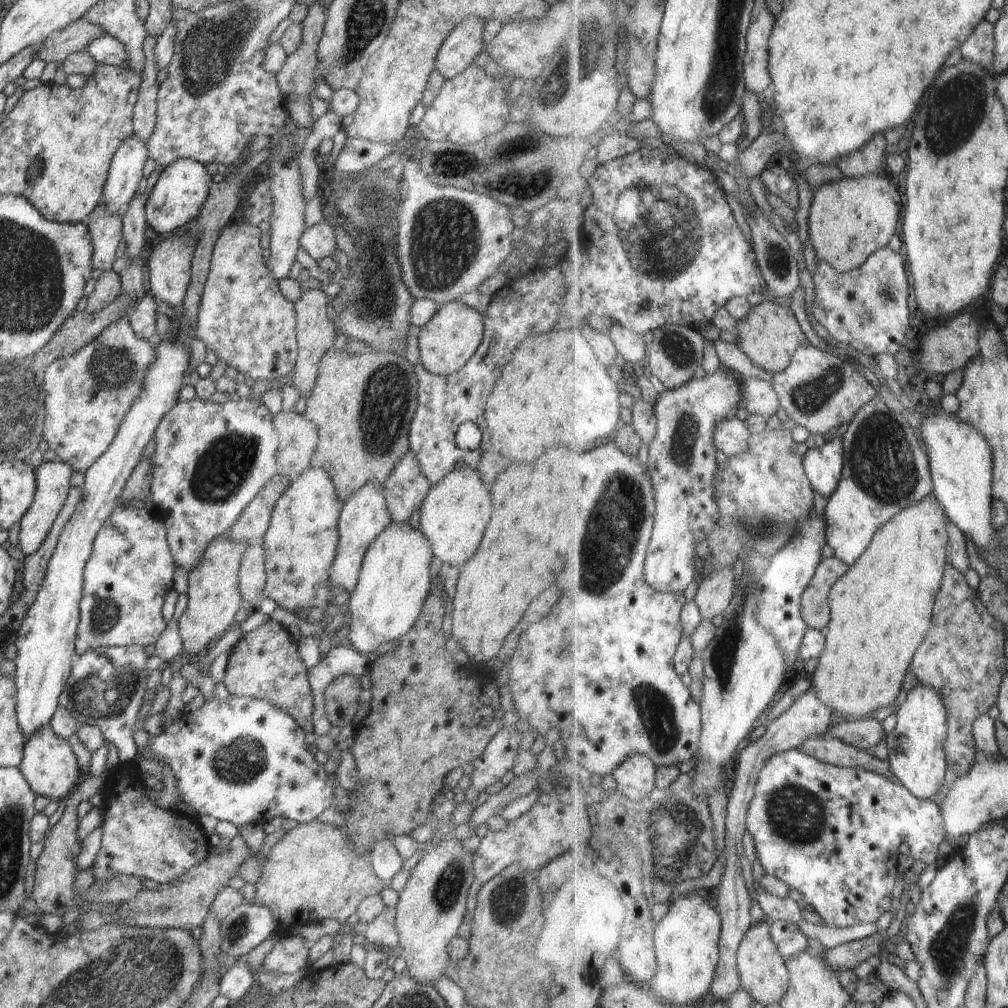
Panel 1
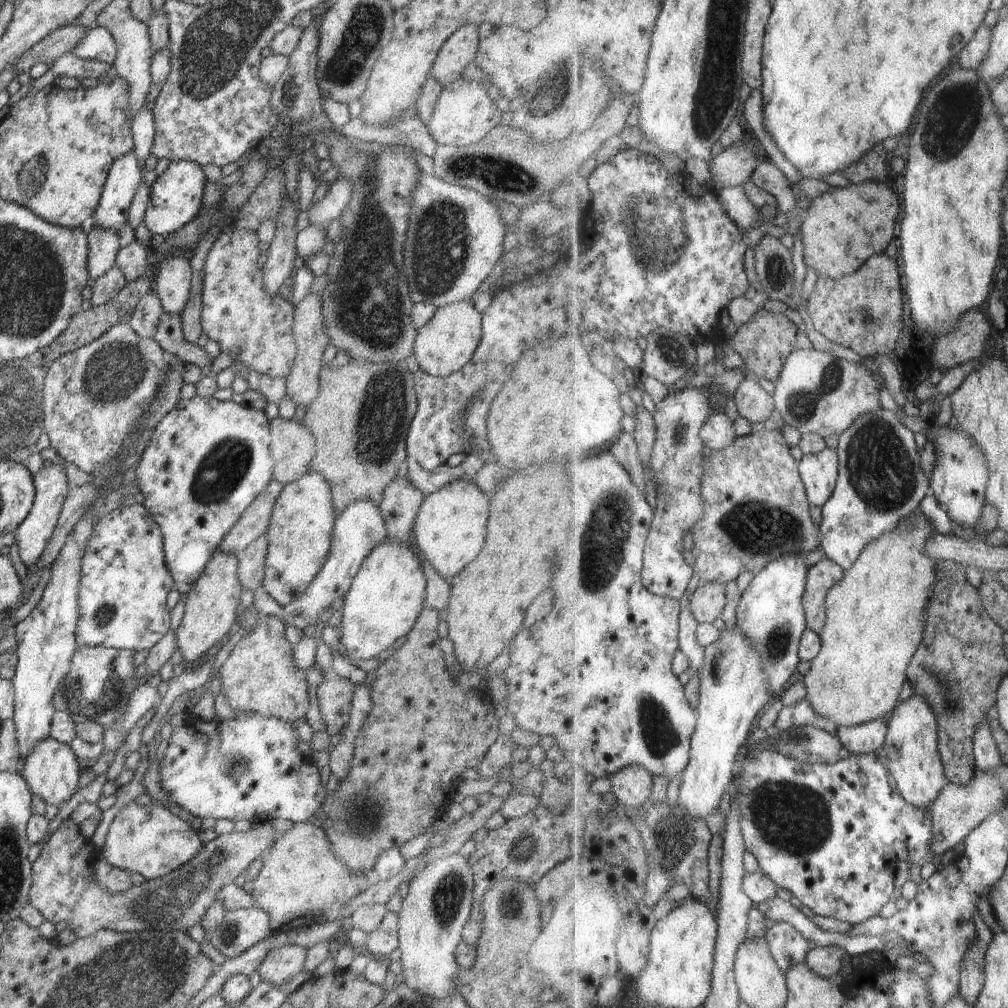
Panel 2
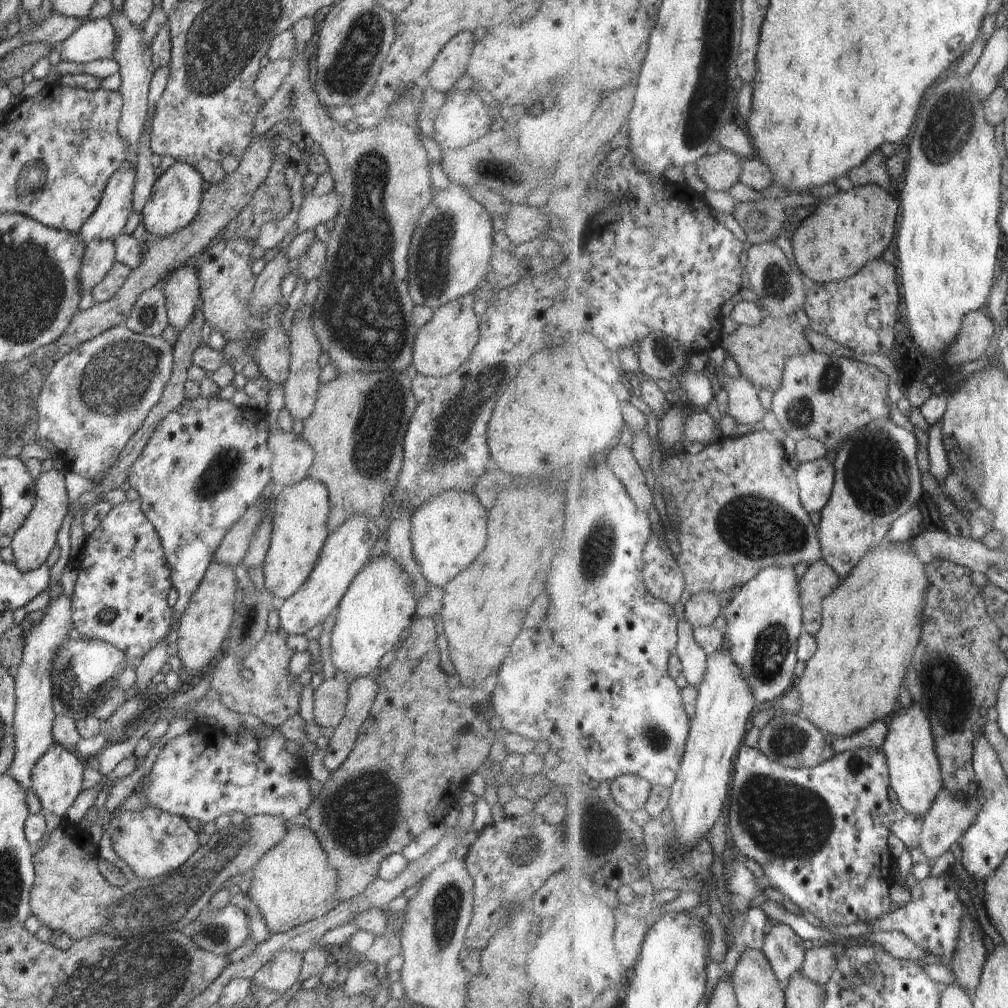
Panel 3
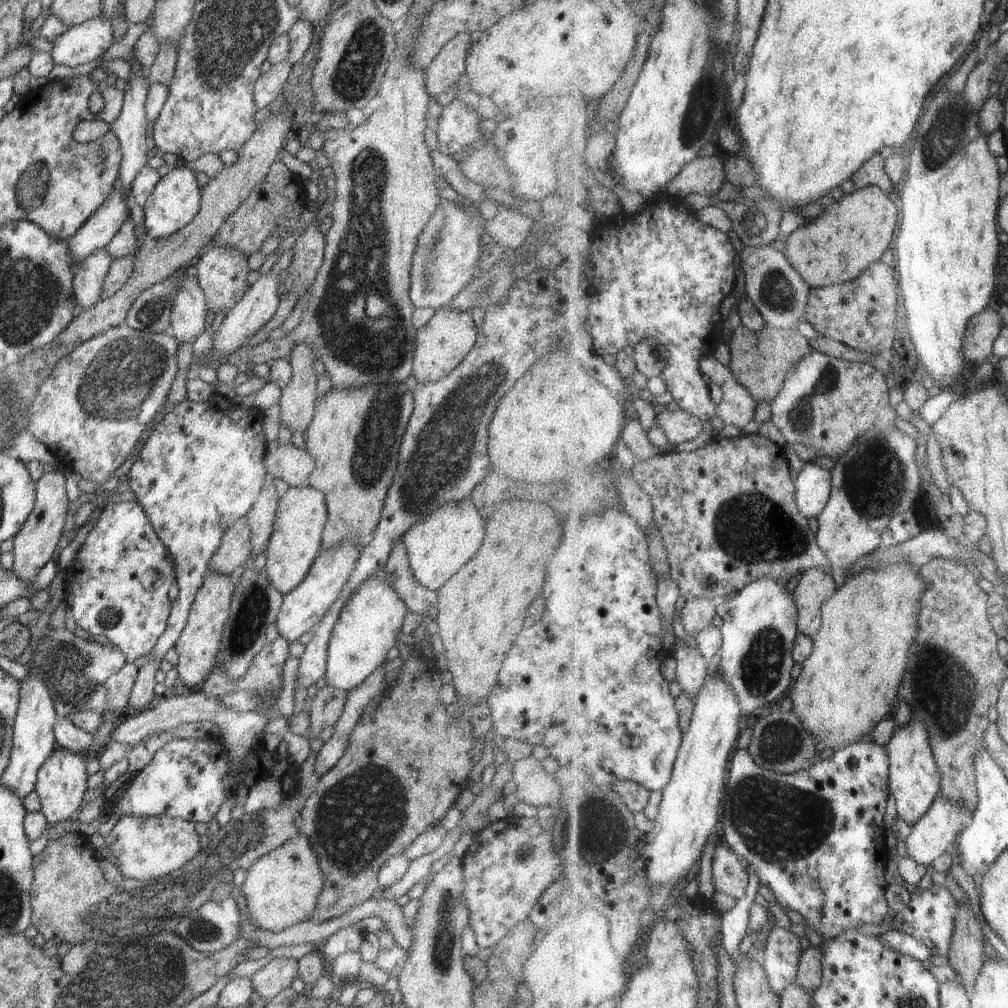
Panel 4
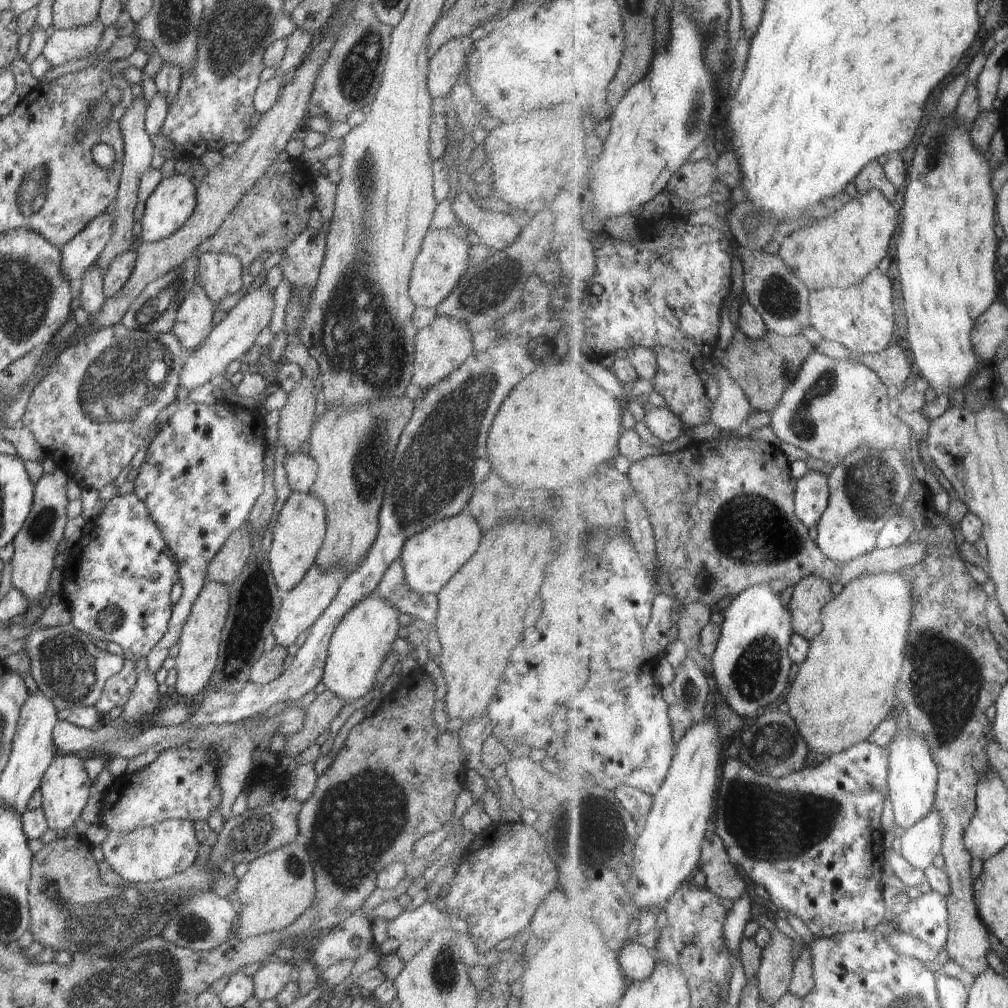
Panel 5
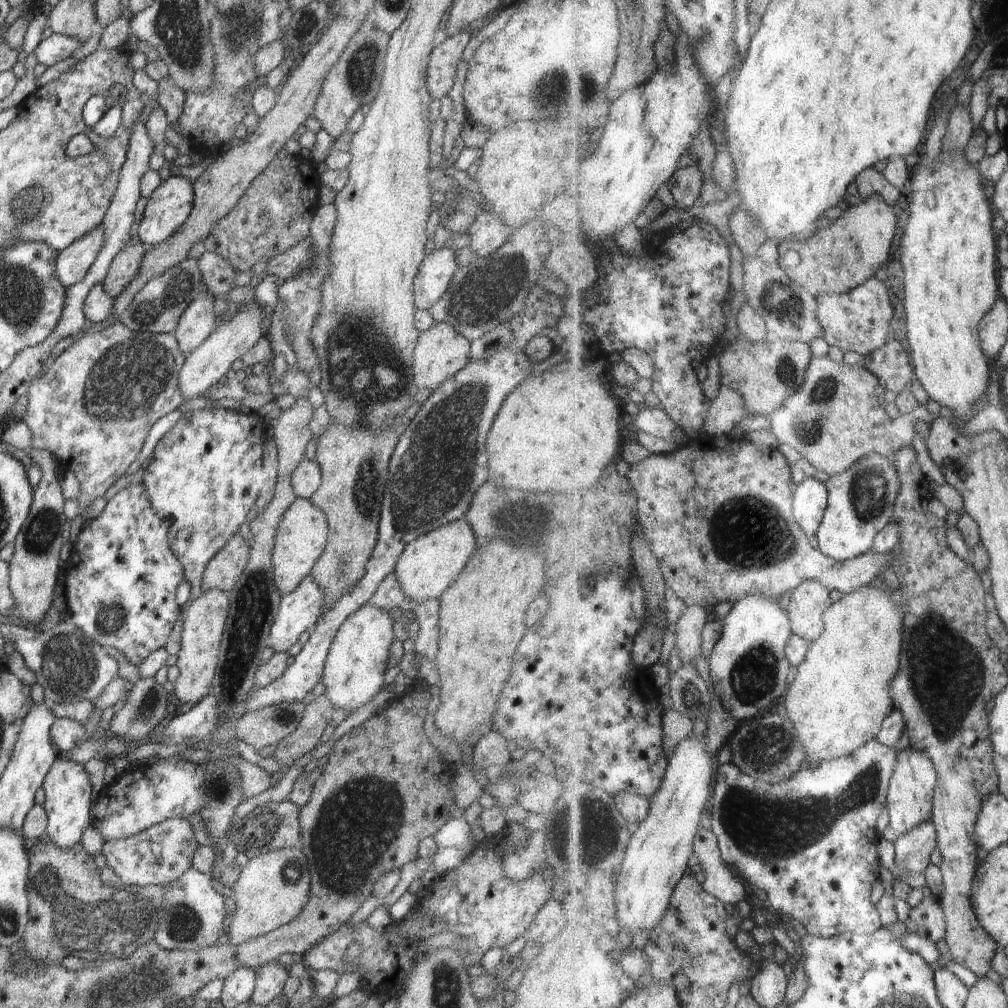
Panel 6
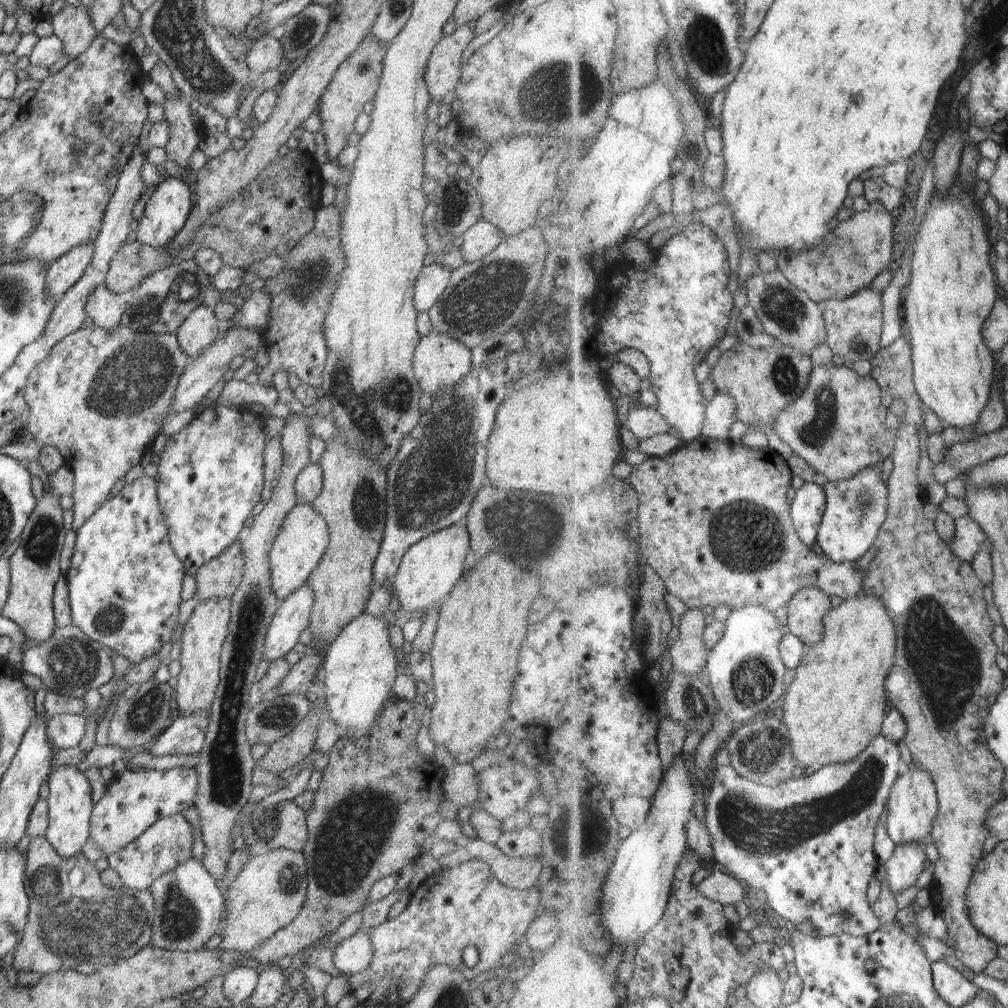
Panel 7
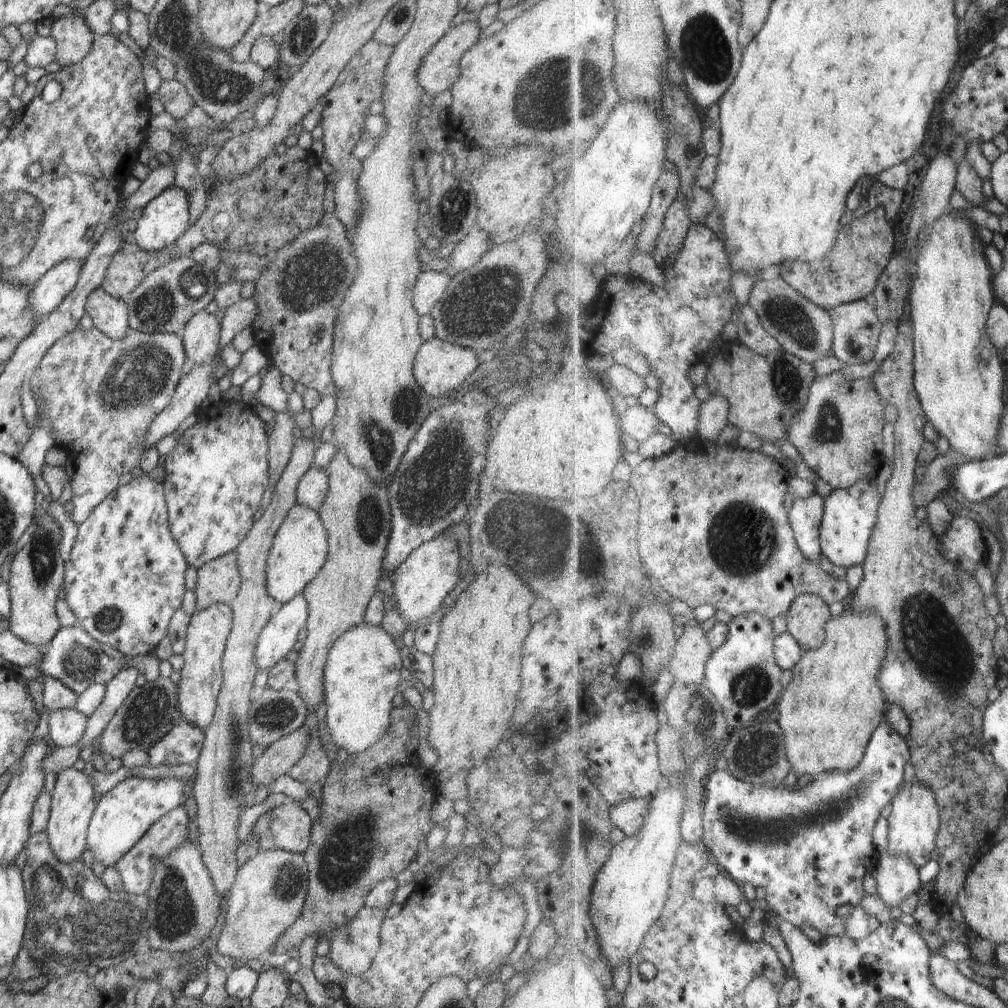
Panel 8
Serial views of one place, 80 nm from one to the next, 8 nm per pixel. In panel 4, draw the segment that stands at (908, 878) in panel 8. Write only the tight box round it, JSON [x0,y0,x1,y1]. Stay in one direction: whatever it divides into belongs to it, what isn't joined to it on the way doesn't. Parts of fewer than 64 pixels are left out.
[906,793,974,867]

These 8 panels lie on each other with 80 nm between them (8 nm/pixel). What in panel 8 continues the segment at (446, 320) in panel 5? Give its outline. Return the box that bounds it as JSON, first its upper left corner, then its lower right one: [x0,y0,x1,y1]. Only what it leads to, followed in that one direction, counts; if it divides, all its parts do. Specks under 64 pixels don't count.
[413,336,478,397]

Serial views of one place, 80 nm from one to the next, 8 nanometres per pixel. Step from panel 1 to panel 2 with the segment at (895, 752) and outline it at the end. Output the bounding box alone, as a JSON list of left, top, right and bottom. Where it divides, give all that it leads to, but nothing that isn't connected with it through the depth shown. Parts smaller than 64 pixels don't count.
[884,695,947,808]

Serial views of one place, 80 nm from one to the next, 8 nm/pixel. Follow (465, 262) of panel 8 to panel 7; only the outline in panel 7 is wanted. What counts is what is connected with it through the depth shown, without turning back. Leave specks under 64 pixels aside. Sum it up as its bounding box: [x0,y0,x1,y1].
[462,219,504,263]

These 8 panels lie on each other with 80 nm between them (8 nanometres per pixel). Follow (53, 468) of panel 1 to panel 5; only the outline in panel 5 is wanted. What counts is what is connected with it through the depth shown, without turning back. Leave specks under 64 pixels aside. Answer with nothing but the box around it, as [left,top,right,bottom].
[11,468,67,603]

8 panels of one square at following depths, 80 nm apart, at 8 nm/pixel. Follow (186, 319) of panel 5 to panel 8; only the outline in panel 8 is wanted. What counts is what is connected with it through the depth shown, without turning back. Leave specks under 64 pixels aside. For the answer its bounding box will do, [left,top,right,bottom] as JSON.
[181,311,221,366]

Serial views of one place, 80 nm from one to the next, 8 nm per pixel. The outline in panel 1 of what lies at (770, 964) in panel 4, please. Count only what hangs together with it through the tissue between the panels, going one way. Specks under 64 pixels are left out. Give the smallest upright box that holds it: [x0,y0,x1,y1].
[771,921,811,962]

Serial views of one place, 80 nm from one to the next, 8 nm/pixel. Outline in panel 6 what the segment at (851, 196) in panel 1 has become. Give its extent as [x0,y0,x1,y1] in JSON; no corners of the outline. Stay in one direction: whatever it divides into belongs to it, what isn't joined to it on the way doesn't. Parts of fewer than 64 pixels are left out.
[779,196,898,297]

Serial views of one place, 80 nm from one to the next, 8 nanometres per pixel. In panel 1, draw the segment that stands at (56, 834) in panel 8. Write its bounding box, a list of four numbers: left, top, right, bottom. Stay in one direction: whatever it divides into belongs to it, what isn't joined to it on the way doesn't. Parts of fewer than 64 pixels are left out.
[19,726,80,801]

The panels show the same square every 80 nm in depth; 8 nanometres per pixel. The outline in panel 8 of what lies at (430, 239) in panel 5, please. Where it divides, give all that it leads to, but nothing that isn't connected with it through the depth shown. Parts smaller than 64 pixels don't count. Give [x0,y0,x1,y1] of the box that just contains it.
[413,268,450,317]

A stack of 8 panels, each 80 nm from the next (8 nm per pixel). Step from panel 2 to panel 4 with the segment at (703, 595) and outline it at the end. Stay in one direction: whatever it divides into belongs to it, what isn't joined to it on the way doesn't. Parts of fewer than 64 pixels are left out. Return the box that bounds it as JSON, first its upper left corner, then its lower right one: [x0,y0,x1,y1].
[682,596,719,640]

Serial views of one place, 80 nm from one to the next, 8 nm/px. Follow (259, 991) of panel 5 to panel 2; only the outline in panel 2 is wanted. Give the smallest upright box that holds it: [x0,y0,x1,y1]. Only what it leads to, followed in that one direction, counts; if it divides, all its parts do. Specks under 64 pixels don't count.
[258,944,306,987]

